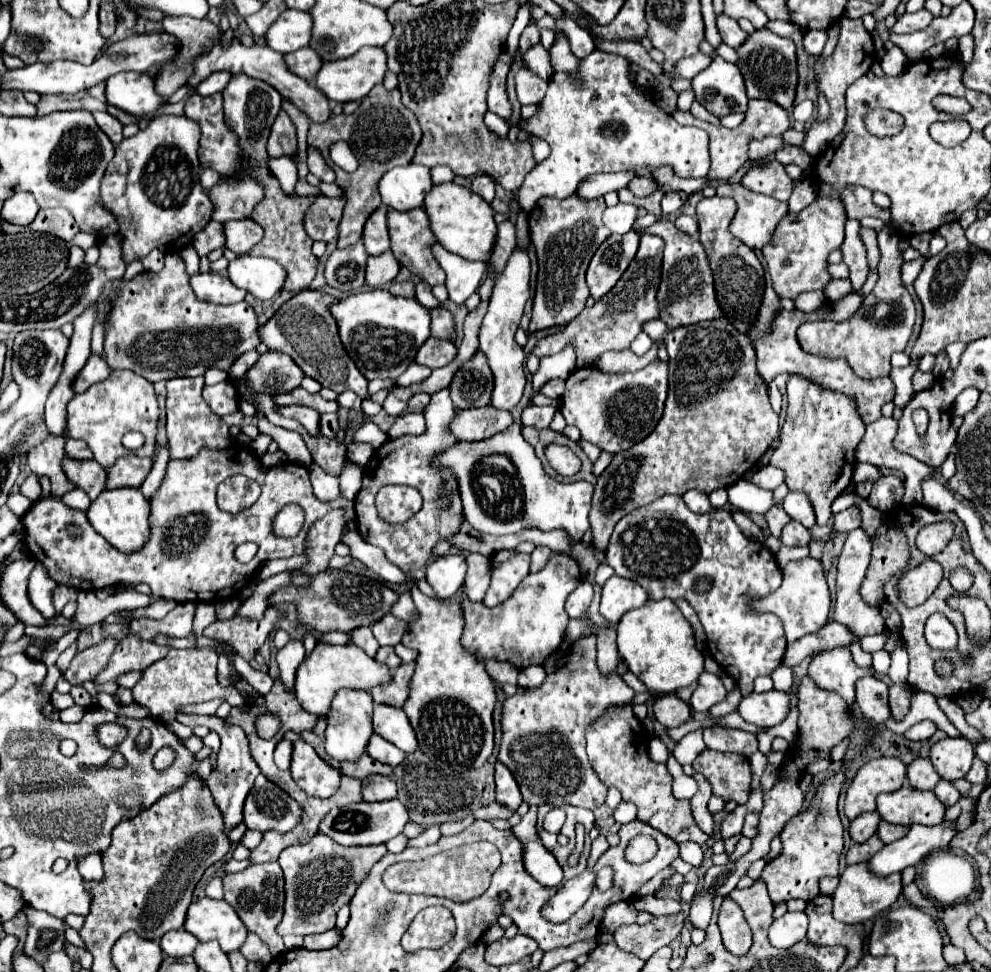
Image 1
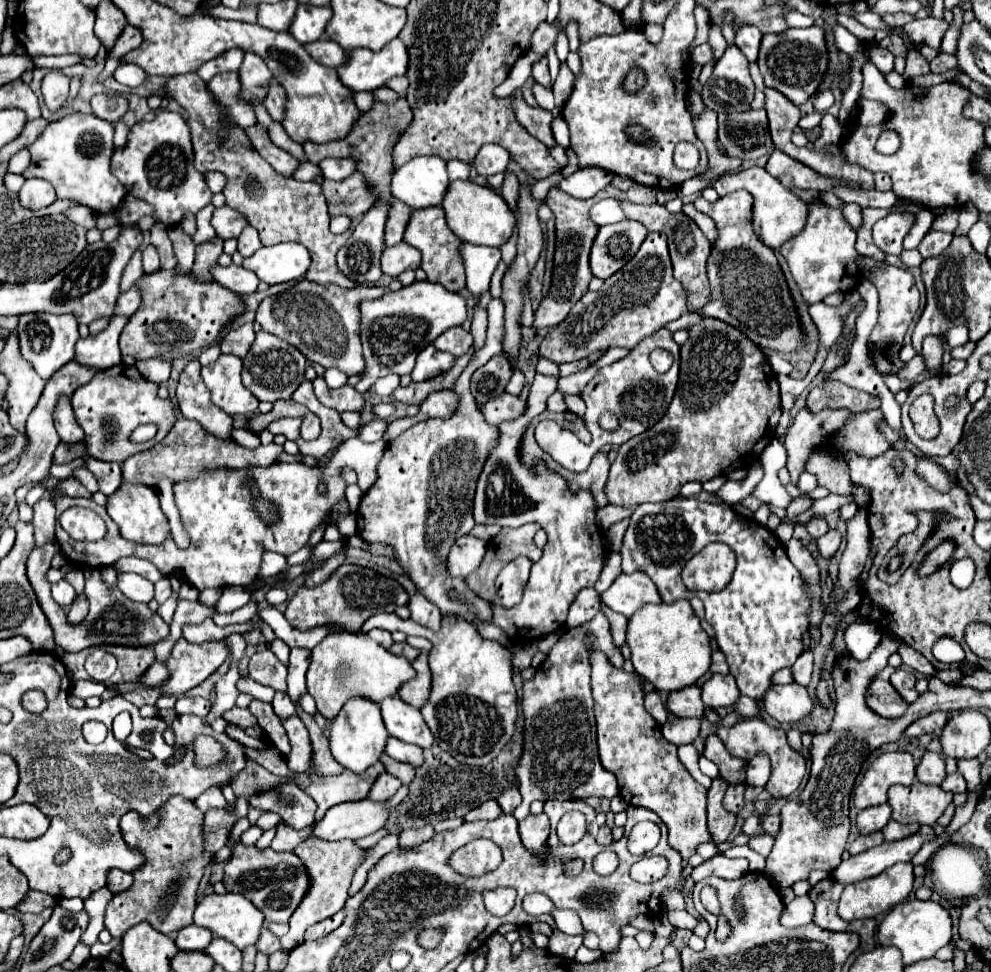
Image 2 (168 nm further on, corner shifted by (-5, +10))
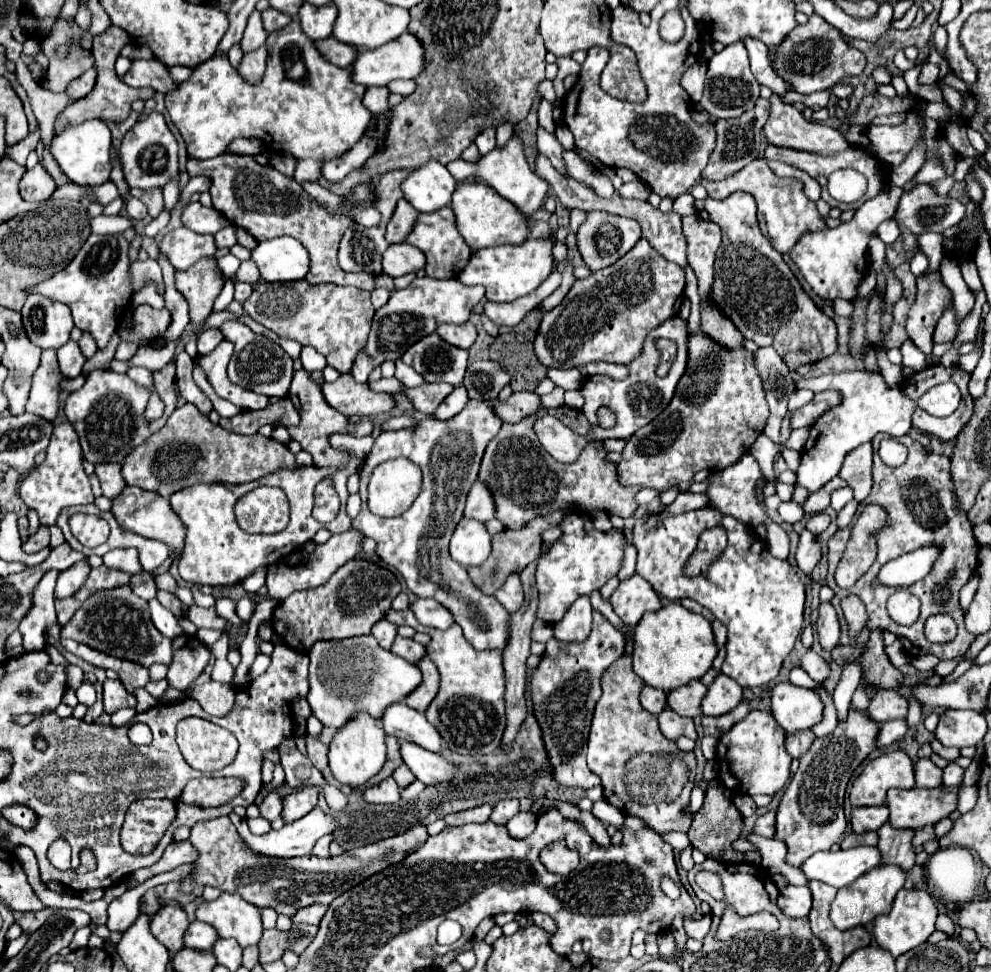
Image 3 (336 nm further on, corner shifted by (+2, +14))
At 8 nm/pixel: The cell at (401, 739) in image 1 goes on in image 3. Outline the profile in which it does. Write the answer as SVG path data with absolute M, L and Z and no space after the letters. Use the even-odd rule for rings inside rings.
M405 703L389 705L379 723L383 725L387 735L411 741L427 751L437 753L441 749L441 735L437 733L437 729L425 719L423 713L407 707Z

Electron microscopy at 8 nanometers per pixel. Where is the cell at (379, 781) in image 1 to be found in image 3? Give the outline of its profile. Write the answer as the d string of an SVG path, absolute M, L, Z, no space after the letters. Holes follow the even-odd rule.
M387 777L379 785L369 787L363 793L363 797L369 803L397 803L399 797L401 797L401 789L397 787L397 783L395 783L393 777Z

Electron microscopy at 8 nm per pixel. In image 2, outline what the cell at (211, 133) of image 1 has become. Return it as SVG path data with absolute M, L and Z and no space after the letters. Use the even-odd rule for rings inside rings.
M196 73L170 77L164 85L164 95L178 101L190 113L188 125L194 145L194 167L200 173L220 171L226 175L226 187L222 191L226 197L226 205L244 215L244 219L260 233L262 245L276 245L280 241L302 243L312 257L312 265L304 279L318 285L334 283L348 289L358 287L358 283L348 279L336 265L336 251L348 241L352 229L344 231L342 235L330 233L326 199L320 185L300 183L292 177L280 175L276 169L272 169L270 163L260 157L260 153L256 153L256 149L252 149L252 143L242 129L232 129L232 133L228 133L228 145L220 149L220 145L216 145L216 129L220 129L220 109L212 105L212 97L208 97L208 89L204 89L204 81L200 81Z

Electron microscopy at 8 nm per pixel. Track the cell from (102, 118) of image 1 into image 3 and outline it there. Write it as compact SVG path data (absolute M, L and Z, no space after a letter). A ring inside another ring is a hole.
M91 67L89 71L85 71L81 77L73 79L67 87L69 95L73 101L79 101L81 97L87 97L91 91L93 91L93 85L95 85L95 67Z

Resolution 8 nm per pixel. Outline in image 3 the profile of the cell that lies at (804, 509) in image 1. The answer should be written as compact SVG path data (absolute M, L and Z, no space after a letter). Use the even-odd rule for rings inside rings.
M845 371L837 375L821 375L821 377L799 381L797 389L803 389L803 387L815 393L825 391L825 389L837 389L843 395L843 403L837 409L817 419L805 443L801 465L797 469L797 483L803 485L809 493L817 491L829 479L833 479L841 471L841 465L847 453L859 447L861 443L871 441L877 433L887 433L891 437L903 437L911 429L911 415L917 405L903 395L901 387L887 387L879 373Z

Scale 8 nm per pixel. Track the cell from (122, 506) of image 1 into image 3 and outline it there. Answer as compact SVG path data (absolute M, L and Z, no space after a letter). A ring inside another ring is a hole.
M125 487L123 493L121 493L121 497L113 499L111 513L115 515L117 523L125 531L131 531L131 533L147 537L147 539L163 541L165 545L169 545L173 549L181 549L183 547L185 527L183 527L181 519L173 513L169 501L165 501L159 493L149 493L149 491L137 489L137 487Z

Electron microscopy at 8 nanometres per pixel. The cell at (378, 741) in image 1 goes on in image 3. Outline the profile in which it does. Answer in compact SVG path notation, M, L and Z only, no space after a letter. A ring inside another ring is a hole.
M399 741L403 763L411 769L411 773L425 785L433 785L439 781L447 781L455 775L457 767L451 765L437 753L421 749L409 741Z

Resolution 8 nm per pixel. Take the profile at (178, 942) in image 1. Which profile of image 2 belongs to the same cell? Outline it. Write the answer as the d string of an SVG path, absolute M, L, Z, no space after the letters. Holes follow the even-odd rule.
M188 925L186 929L182 929L174 941L182 951L204 951L210 941L214 939L214 933L210 929L198 927L198 925Z

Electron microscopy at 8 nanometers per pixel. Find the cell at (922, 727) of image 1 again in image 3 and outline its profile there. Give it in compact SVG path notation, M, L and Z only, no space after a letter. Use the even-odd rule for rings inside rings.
M901 719L901 721L887 721L885 725L881 725L879 729L879 737L877 737L877 747L887 747L887 745L893 745L897 743L903 735L907 733L907 721Z

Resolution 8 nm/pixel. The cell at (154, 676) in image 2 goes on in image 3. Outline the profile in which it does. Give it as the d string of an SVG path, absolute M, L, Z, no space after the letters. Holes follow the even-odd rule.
M161 679L161 681L149 681L149 683L145 685L145 689L147 689L155 699L161 699L167 687L169 687L169 685L167 685L167 679Z

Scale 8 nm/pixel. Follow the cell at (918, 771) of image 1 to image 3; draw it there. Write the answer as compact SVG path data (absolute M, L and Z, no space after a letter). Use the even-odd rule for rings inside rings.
M921 757L915 761L915 781L917 781L917 787L925 787L925 789L931 789L931 787L939 787L941 785L941 769L927 757Z

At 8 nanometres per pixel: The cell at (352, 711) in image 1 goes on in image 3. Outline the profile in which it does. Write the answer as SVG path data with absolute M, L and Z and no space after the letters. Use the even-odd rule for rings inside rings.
M357 713L353 715L333 737L329 743L329 767L335 779L349 787L359 787L369 777L379 773L379 769L385 765L385 733L377 719Z

